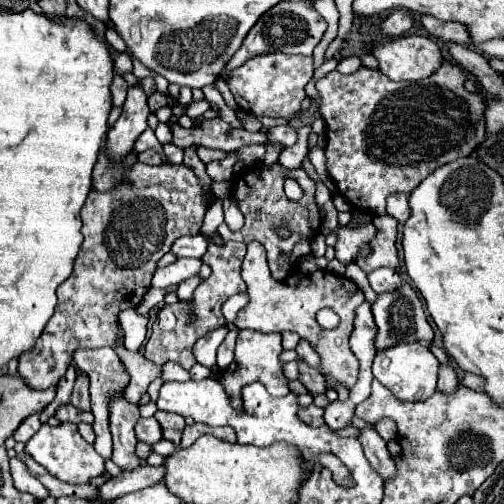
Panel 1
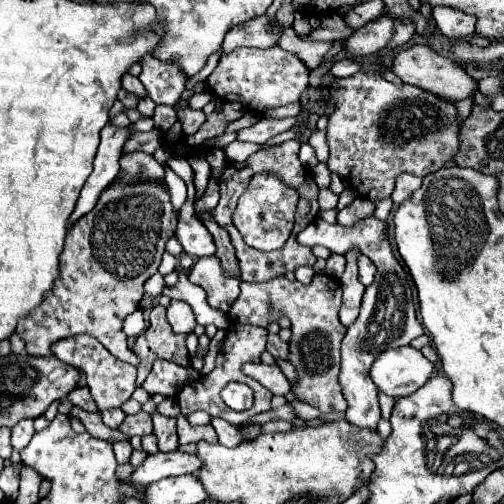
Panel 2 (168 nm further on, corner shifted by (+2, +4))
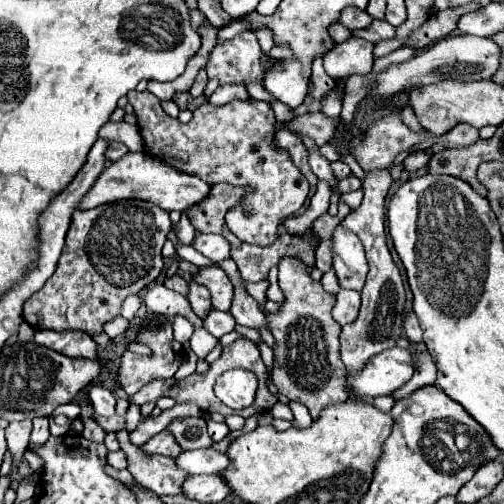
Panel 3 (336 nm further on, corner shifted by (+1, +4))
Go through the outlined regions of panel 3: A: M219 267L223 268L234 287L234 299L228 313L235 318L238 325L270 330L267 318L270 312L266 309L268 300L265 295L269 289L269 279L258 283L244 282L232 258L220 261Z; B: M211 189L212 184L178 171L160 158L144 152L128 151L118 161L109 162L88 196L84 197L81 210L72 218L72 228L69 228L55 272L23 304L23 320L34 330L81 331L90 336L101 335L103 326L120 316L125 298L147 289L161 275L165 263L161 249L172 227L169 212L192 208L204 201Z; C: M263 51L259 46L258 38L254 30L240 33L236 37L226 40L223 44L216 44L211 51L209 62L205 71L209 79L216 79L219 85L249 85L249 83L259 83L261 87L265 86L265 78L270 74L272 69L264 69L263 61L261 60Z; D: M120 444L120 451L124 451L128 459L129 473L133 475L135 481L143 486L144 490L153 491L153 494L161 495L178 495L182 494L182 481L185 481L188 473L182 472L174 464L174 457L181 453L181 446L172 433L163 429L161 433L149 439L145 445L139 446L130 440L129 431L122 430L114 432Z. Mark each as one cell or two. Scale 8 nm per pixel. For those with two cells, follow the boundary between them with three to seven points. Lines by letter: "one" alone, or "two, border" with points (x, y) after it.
A: two, border (244, 282), (243, 286), (247, 293), (266, 317)
B: two, border (81, 209), (119, 199), (139, 198), (155, 202), (168, 212)
C: one
D: two, border (142, 446), (145, 451), (173, 458)

